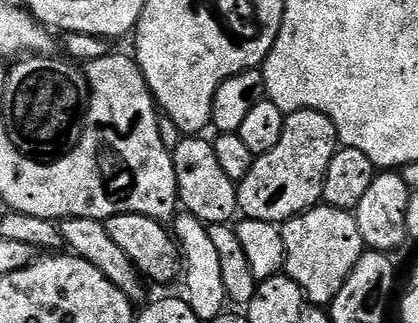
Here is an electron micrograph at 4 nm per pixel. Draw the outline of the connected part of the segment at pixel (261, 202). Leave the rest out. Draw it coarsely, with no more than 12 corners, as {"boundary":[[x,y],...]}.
{"boundary":[[293,111],[237,185],[246,218],[280,225],[323,198],[339,134]]}

